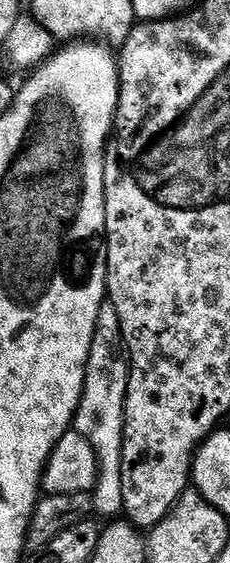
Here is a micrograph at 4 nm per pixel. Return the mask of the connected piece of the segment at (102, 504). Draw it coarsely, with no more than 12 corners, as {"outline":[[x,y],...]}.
{"outline":[[117,309],[99,310],[72,428],[94,449],[92,506],[124,508],[130,370]]}

